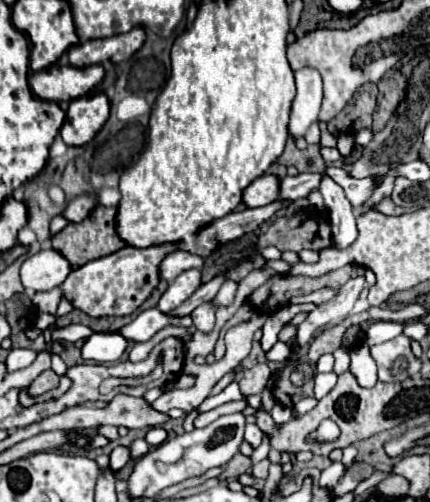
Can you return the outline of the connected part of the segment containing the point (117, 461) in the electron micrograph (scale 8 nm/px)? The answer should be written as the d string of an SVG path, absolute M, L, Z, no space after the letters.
M116 447L112 453L110 453L110 469L112 471L120 471L130 459L130 449L128 447Z

